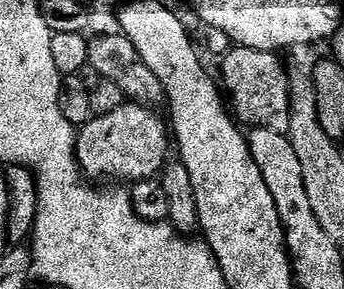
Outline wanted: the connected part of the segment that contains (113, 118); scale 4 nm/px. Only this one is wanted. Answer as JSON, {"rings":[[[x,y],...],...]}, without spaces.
{"rings":[[[124,102],[112,113],[96,116],[82,125],[75,142],[82,175],[95,182],[136,182],[158,177],[169,159],[169,128],[164,117],[162,120],[155,112],[142,104]]]}

